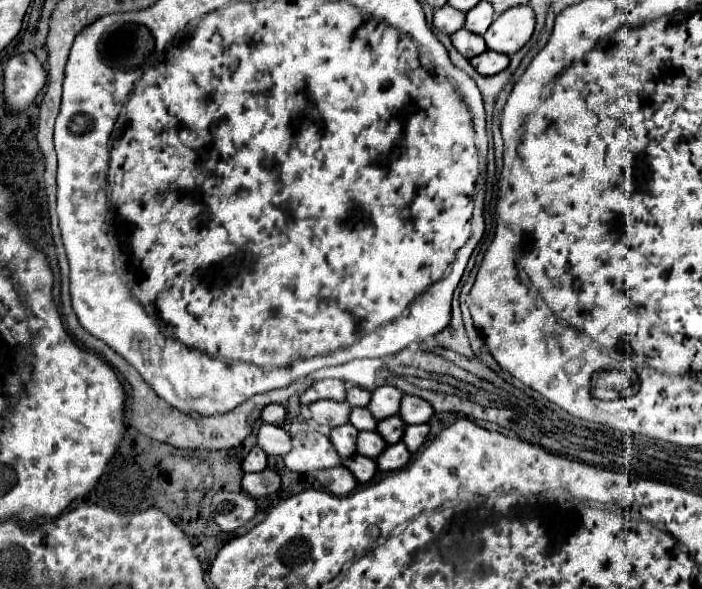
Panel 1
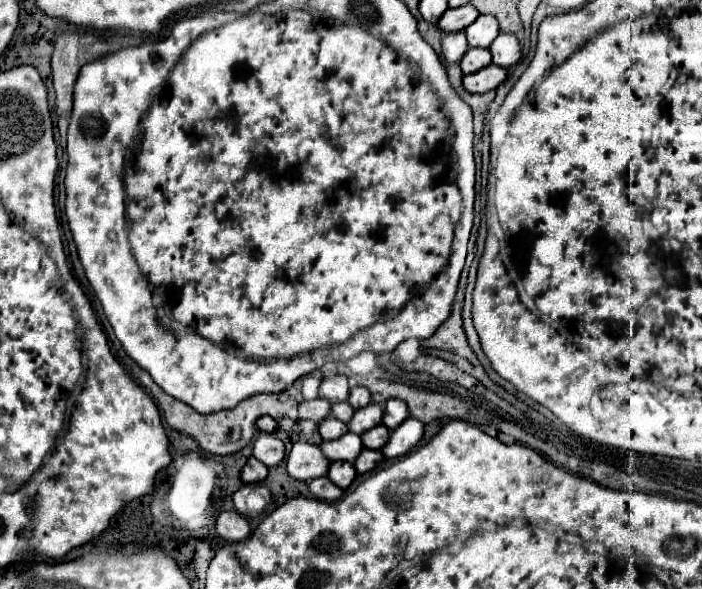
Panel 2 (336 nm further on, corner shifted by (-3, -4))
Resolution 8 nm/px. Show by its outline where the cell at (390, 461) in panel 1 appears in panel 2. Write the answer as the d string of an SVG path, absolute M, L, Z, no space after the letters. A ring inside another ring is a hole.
M362 449L360 455L354 461L354 467L358 473L368 473L372 469L378 467L378 463L382 463L382 453L380 451L372 451L372 449Z

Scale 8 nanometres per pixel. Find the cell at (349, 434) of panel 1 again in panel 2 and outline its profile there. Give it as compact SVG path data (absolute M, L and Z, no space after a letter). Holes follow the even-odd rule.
M328 417L328 419L320 421L320 425L318 425L318 433L322 435L322 439L324 439L324 441L338 439L338 437L342 437L346 431L348 431L346 423L338 421L336 417Z

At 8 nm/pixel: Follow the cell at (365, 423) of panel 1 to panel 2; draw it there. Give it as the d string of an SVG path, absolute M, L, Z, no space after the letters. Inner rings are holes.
M344 401L344 403L334 403L334 405L332 405L332 413L334 413L336 419L348 423L350 417L352 417L352 413L354 413L354 409Z

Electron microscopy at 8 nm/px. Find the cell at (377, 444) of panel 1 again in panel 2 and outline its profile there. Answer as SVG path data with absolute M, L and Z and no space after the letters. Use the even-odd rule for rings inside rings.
M344 433L340 439L332 439L332 441L322 441L320 443L322 453L330 459L330 461L354 461L354 457L358 457L362 445L360 445L360 435L356 433Z

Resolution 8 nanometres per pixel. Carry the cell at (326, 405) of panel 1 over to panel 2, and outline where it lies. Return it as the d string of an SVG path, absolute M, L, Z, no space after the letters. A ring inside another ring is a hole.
M312 399L312 401L302 401L298 405L298 417L300 419L312 419L320 423L330 415L330 401L326 399Z

